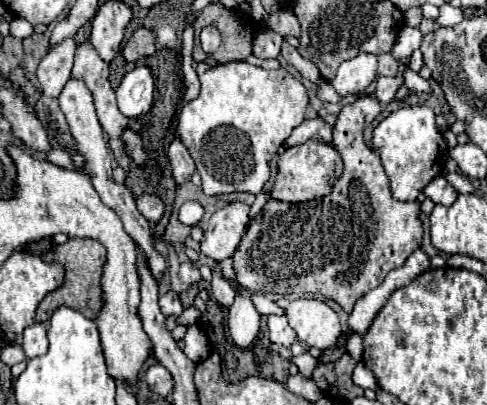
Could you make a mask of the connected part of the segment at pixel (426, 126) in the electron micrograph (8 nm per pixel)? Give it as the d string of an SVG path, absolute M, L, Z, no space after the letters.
M426 105L400 107L392 111L380 125L374 129L372 149L380 155L386 175L392 183L392 195L398 201L410 201L420 195L420 191L442 173L448 159L448 145L436 127L436 115Z

